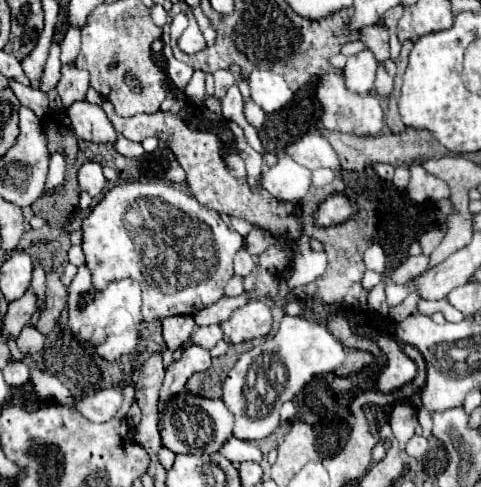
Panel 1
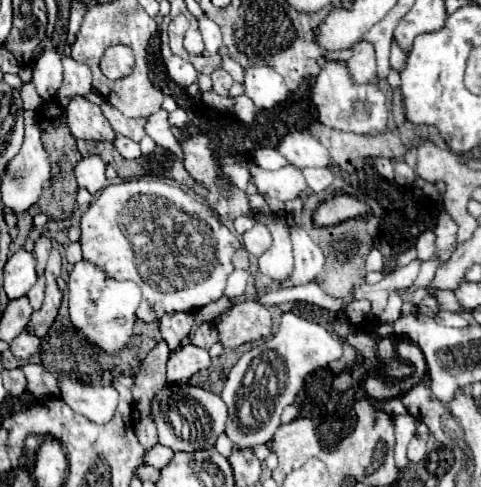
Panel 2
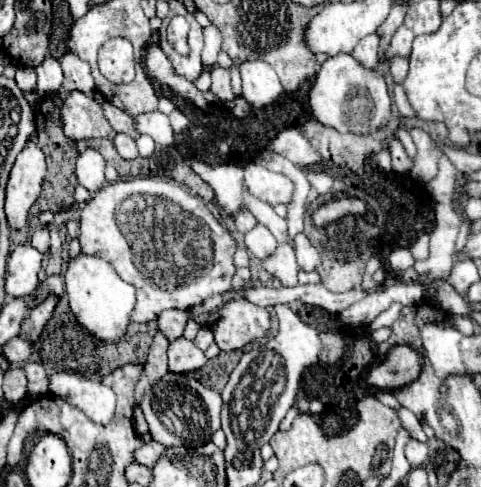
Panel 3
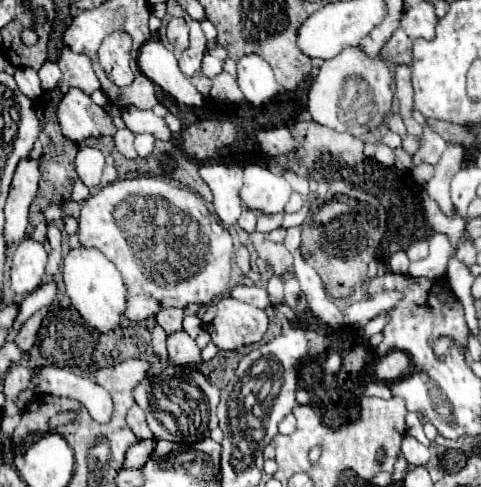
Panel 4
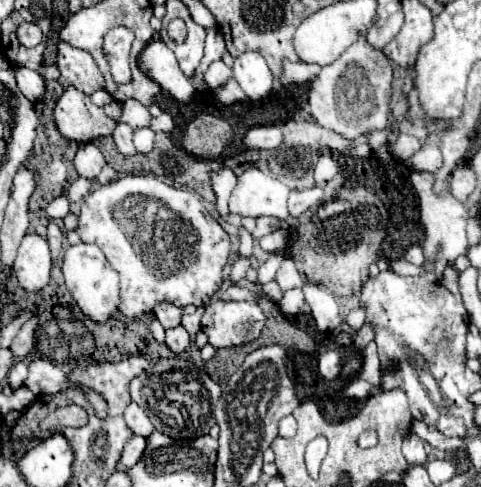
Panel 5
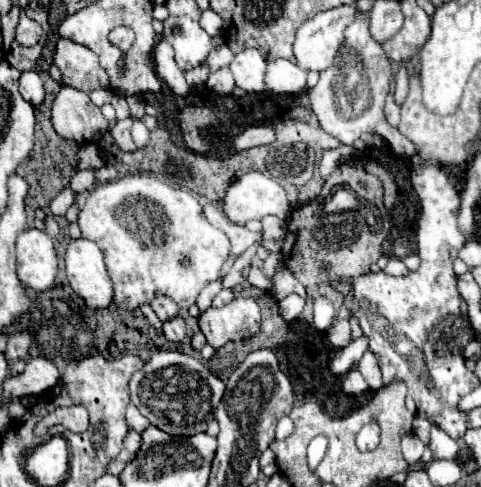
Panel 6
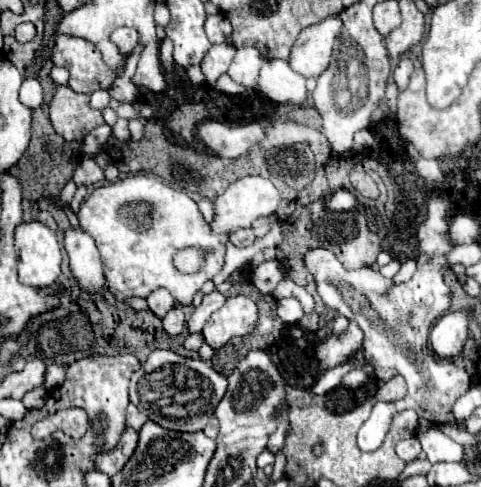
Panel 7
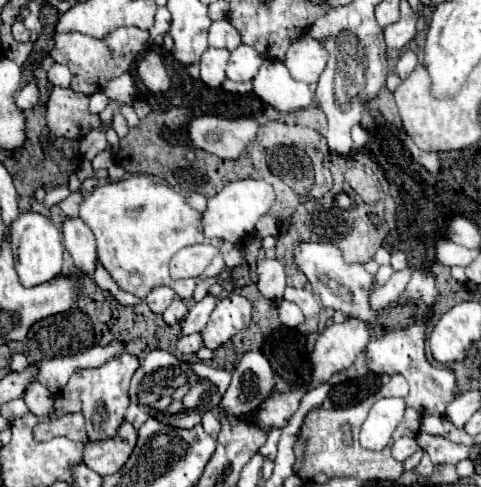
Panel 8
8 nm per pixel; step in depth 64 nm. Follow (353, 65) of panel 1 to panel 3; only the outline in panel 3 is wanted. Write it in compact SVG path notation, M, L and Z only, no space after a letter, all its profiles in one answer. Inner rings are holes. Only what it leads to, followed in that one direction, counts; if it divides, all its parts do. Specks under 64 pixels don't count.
M374 32L356 44L356 48L352 50L352 56L360 60L366 68L376 68L380 62L378 46L380 46L380 36Z

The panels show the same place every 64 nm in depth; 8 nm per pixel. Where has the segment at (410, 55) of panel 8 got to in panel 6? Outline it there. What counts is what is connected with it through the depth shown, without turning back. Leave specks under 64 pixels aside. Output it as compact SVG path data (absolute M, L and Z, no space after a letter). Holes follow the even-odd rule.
M402 64L398 68L398 72L394 74L394 82L396 82L396 90L394 90L394 96L396 96L396 102L402 104L406 92L408 92L408 68Z

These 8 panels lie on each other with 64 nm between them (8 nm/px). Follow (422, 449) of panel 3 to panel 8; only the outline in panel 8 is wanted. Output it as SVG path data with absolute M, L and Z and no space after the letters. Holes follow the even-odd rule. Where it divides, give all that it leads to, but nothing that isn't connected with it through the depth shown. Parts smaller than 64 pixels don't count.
M398 438L394 444L392 444L392 456L398 460L398 462L404 462L408 456L412 456L414 452L418 450L418 444L414 438Z

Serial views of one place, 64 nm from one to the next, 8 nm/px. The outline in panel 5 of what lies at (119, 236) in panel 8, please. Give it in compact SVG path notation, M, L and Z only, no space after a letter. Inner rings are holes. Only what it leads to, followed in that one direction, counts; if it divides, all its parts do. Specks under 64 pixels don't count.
M156 174L124 176L116 182L104 184L84 198L78 216L78 232L82 242L96 244L112 268L120 276L120 312L126 318L152 312L154 304L168 300L178 308L188 304L200 306L220 288L220 272L230 254L230 236L202 206L202 198L194 190L174 188L158 180Z

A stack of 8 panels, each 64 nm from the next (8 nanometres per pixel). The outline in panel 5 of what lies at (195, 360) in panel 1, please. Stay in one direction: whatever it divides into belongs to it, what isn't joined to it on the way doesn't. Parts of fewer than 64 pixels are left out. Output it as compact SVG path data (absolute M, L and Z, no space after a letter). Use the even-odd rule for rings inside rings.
M180 324L176 328L168 328L166 330L166 344L168 348L174 352L174 354L180 354L180 352L186 352L188 350L188 344L190 344L190 336L186 332L186 328Z

